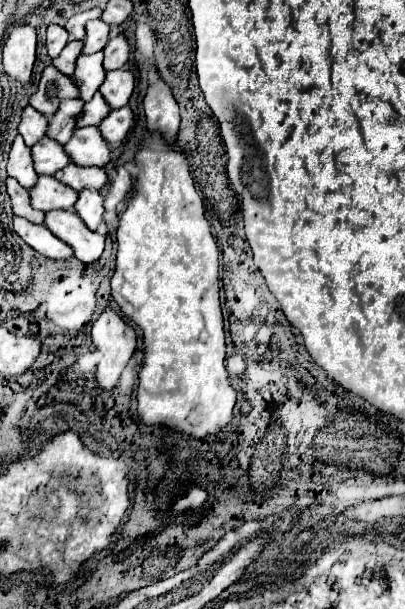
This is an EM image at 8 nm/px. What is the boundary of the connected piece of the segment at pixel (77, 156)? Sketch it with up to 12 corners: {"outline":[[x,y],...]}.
{"outline":[[97,126],[77,128],[65,148],[79,166],[105,166],[111,146]]}

